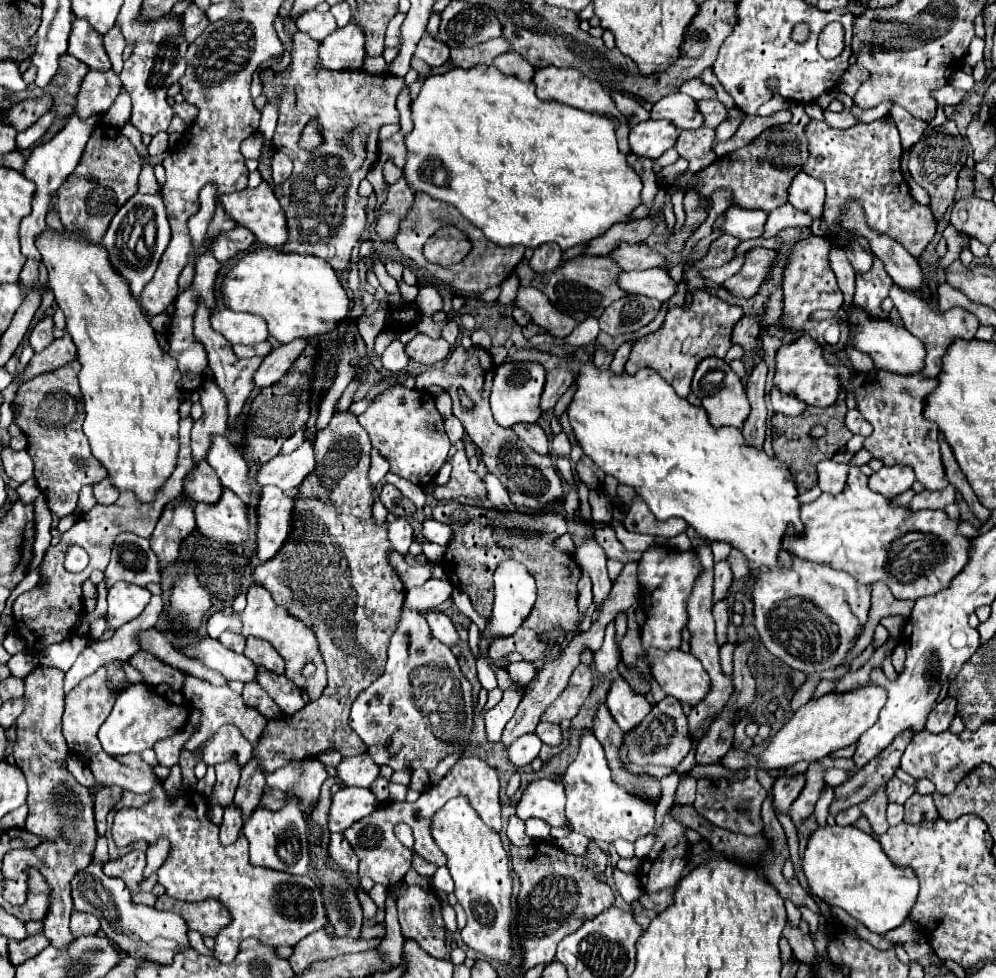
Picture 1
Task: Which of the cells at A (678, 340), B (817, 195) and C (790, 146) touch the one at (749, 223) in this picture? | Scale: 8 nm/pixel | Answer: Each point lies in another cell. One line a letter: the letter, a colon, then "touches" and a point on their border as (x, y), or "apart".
A: apart
B: apart
C: touches (751, 208)

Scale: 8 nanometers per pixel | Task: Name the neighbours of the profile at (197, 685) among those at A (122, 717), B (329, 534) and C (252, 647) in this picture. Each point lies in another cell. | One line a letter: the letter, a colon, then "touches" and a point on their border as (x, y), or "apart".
A: touches (187, 700)
B: touches (262, 733)
C: apart

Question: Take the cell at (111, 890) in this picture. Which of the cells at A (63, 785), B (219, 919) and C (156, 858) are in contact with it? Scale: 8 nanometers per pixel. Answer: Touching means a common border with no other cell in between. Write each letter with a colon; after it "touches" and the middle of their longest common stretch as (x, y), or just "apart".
A: touches (71, 886)
B: touches (176, 914)
C: apart

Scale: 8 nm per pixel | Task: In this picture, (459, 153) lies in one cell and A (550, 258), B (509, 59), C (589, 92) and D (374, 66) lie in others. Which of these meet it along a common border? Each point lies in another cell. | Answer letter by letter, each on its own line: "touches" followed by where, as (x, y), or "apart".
A: touches (548, 243)
B: touches (510, 75)
C: touches (568, 105)
D: apart

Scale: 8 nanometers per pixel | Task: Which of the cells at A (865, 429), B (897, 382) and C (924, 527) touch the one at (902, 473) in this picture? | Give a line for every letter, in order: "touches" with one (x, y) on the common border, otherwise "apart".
A: apart
B: touches (904, 464)
C: touches (877, 492)

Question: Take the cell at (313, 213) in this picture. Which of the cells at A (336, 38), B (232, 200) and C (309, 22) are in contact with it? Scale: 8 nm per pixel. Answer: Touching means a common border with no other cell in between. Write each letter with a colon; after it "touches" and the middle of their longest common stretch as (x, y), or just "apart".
A: touches (330, 69)
B: touches (284, 214)
C: touches (308, 35)

